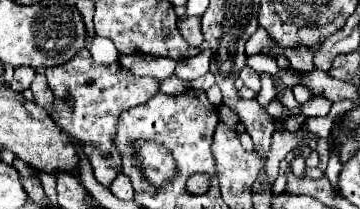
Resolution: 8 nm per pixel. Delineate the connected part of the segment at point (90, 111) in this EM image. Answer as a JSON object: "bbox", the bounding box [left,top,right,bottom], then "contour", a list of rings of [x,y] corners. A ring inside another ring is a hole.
{"bbox":[45,48,159,188],"contour":[[[83,48],[75,56],[75,60],[67,64],[45,68],[45,76],[49,88],[53,90],[51,118],[55,120],[55,124],[59,124],[61,130],[65,130],[71,138],[83,144],[83,152],[93,166],[97,182],[109,188],[111,182],[121,172],[121,156],[115,148],[117,120],[125,110],[153,98],[159,92],[159,80],[151,76],[145,78],[135,76],[131,70],[123,68],[121,64],[109,64],[109,66],[95,64],[87,48]],[[63,96],[71,96],[73,104],[63,104]]]}

